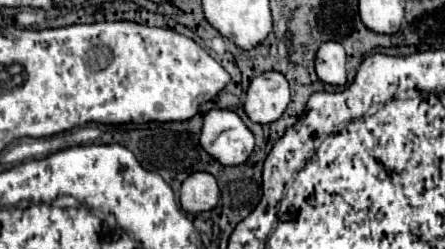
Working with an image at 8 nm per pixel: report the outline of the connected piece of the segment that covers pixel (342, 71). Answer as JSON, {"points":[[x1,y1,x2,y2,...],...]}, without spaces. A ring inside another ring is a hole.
{"points":[[323,42,315,56,315,72,325,84,341,86,347,82,345,50,339,42]]}

